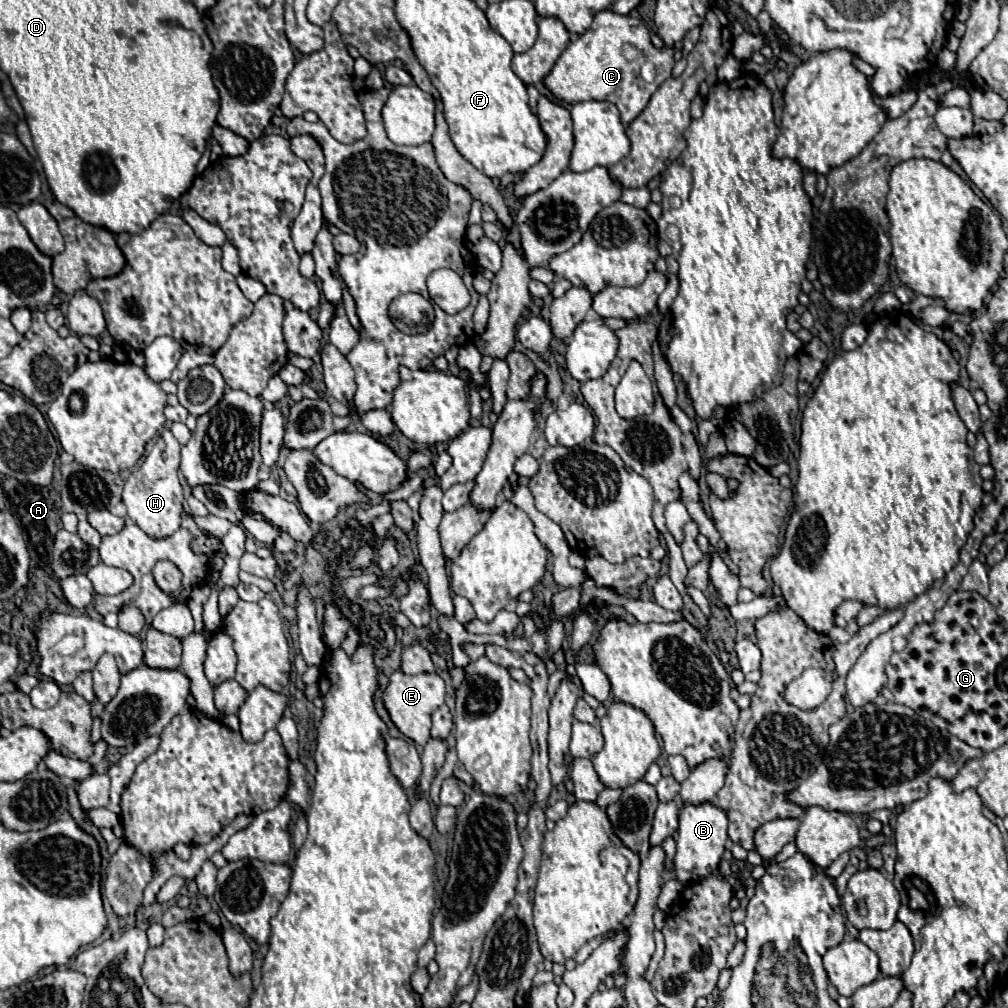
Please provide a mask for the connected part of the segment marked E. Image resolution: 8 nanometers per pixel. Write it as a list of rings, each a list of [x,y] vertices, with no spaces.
[[[396,670],[390,676],[390,684],[384,690],[384,706],[390,712],[392,722],[400,728],[400,732],[408,738],[412,738],[416,744],[426,744],[430,738],[430,728],[432,728],[432,710],[436,710],[438,706],[444,704],[444,696],[446,696],[446,684],[438,674],[416,674],[416,676],[408,676],[400,670]]]

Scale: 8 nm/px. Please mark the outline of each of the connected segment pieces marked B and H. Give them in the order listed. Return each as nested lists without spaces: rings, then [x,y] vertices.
[[[684,804],[680,808],[678,820],[680,820],[680,826],[678,826],[678,840],[676,840],[678,850],[674,856],[674,872],[680,884],[694,884],[696,880],[702,880],[704,876],[718,870],[718,864],[726,850],[726,840],[728,840],[728,834],[726,834],[728,818],[714,804],[700,804],[700,806]]]
[[[168,428],[162,430],[158,442],[152,452],[144,458],[142,466],[130,474],[124,484],[122,500],[128,508],[128,516],[150,536],[150,538],[166,538],[180,528],[182,514],[182,486],[178,480],[178,462],[180,462],[180,444],[172,436]]]

